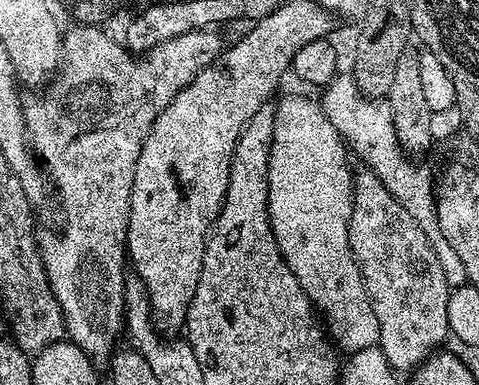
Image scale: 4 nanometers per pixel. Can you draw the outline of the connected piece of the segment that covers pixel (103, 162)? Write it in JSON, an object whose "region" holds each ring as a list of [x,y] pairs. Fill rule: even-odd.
{"region":[[[74,25],[70,32],[67,30],[62,36],[62,61],[52,82],[41,93],[35,94],[38,95],[35,99],[27,98],[22,108],[26,122],[28,146],[44,164],[44,170],[49,175],[53,190],[56,192],[56,199],[62,202],[62,235],[46,235],[41,236],[40,239],[40,254],[42,264],[46,267],[46,282],[52,289],[52,293],[62,310],[69,342],[75,343],[92,361],[109,360],[116,350],[114,342],[117,341],[118,334],[123,334],[124,331],[126,280],[128,278],[126,230],[130,224],[130,194],[134,184],[136,161],[140,161],[140,149],[146,144],[146,138],[150,135],[156,117],[160,117],[160,113],[174,100],[176,93],[180,93],[180,89],[187,87],[196,77],[196,73],[200,73],[205,67],[212,65],[212,61],[224,50],[224,42],[222,43],[221,37],[218,36],[219,32],[214,29],[207,29],[205,31],[180,33],[180,37],[172,37],[172,41],[164,41],[152,50],[135,57],[119,40],[118,44],[112,36],[105,35],[102,31],[105,30],[98,25]]]}

